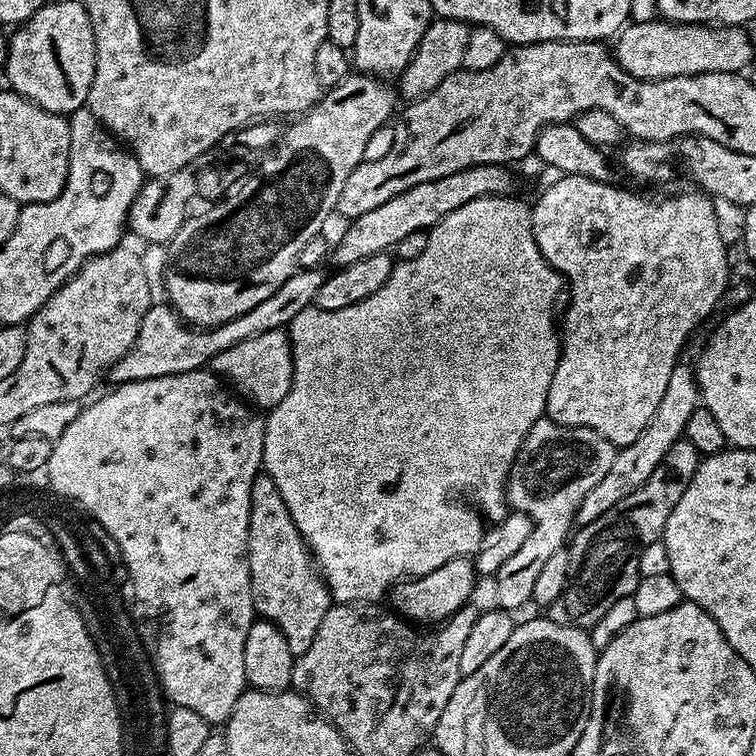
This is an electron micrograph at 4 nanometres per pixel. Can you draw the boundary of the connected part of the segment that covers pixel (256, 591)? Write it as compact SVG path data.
M258 474L250 486L250 510L248 511L248 573L250 574L250 590L252 591L252 606L255 615L261 620L268 620L282 632L282 638L286 638L286 646L290 646L293 657L306 654L310 650L310 642L314 642L314 634L318 634L318 625L322 623L322 618L326 618L326 610L331 608L334 601L328 593L328 586L324 582L324 577L320 575L311 552L308 551L309 541L302 538L298 526L294 526L294 518L290 518L290 510L286 510L286 502L282 502L282 494L278 494L278 486L274 486L274 478L267 474Z

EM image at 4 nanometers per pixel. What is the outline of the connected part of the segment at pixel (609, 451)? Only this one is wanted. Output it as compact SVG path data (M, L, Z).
M547 418L530 426L516 455L516 462L509 470L506 500L515 511L530 517L532 533L526 542L522 542L518 554L506 558L506 566L496 571L496 600L501 609L513 610L531 601L534 581L546 558L565 547L582 498L586 498L586 493L602 482L606 470L610 470L610 462L614 462L615 453L616 448L611 442L589 428L571 428Z

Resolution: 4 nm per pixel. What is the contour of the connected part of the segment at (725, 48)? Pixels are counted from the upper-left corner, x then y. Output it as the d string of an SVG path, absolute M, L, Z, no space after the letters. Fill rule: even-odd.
M660 18L627 25L615 37L616 61L639 80L665 80L675 76L697 76L703 72L740 72L753 63L752 40L740 26L669 24Z

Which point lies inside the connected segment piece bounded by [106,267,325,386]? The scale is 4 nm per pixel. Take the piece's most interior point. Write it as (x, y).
(165, 346)

